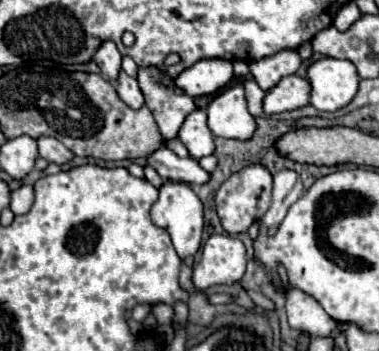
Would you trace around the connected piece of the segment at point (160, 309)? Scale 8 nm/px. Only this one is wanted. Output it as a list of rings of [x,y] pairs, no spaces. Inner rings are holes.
[[[155,304],[153,306],[153,314],[155,314],[155,318],[157,318],[159,324],[171,324],[173,308],[171,306],[165,306],[165,304]]]

